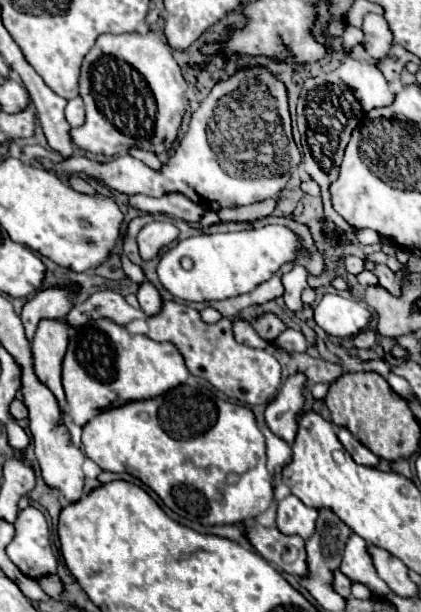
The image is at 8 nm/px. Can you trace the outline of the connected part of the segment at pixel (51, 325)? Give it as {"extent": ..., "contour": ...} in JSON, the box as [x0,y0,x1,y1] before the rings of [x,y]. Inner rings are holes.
{"extent":[32,320,68,416],"contour":[[[42,320],[32,340],[32,362],[36,378],[56,396],[62,416],[66,416],[66,396],[62,390],[62,358],[68,346],[66,320]]]}

